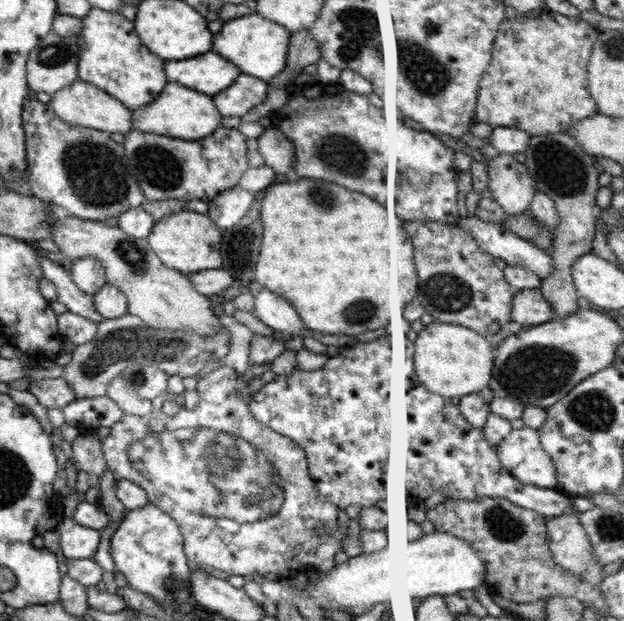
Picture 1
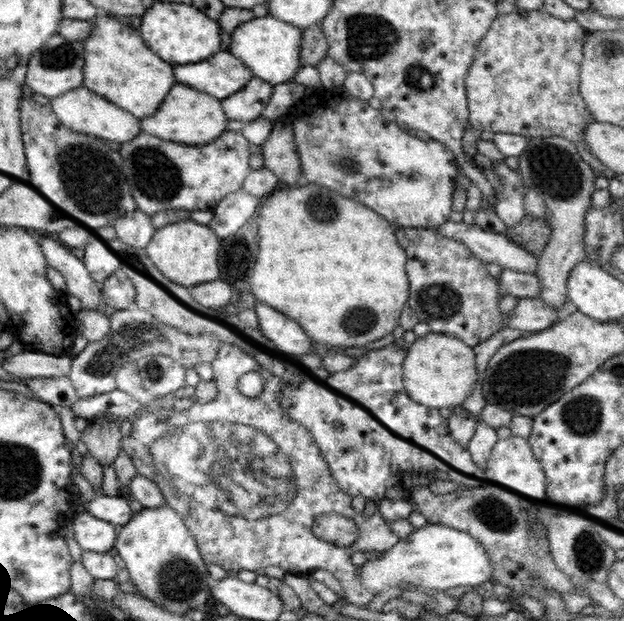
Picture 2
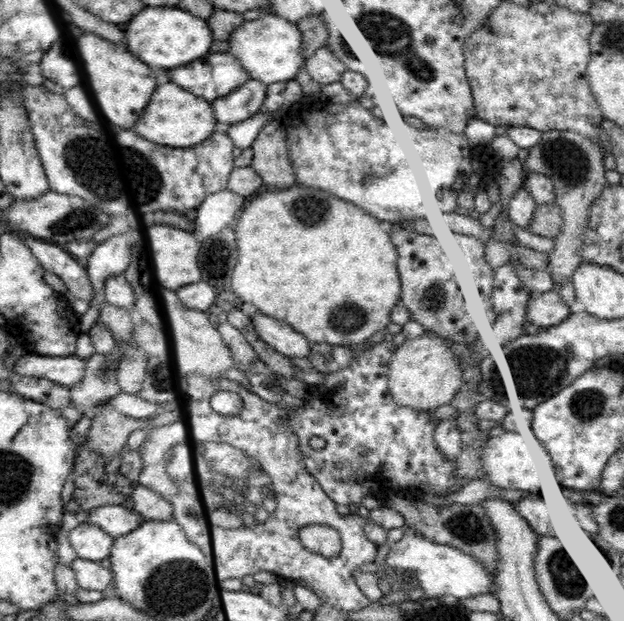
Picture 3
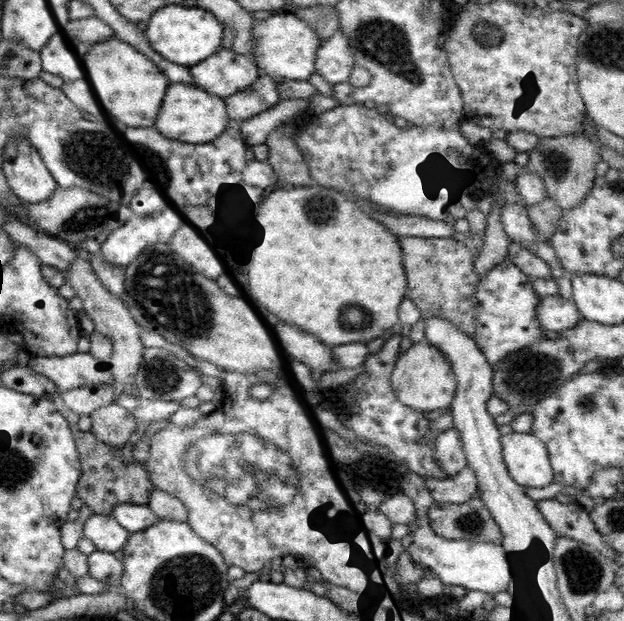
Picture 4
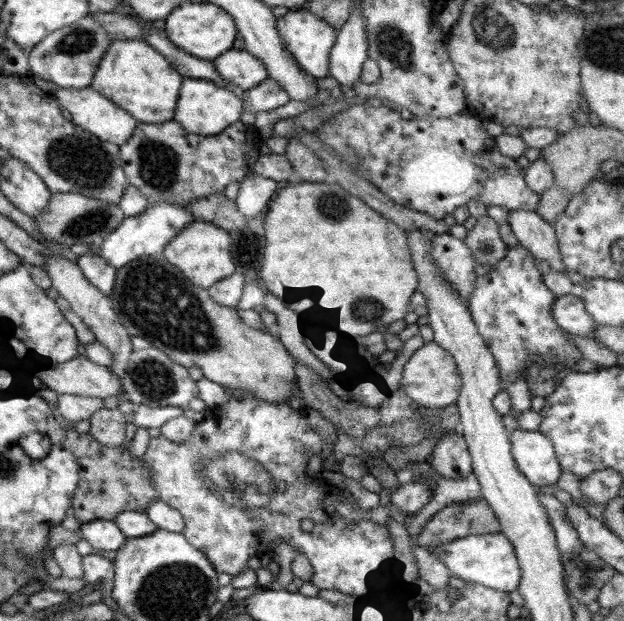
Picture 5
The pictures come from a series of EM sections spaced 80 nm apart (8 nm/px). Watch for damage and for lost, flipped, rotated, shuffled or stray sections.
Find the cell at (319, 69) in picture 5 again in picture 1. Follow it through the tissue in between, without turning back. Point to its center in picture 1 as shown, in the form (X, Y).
(257, 48)

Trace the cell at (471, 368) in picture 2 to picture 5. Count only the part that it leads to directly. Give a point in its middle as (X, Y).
(430, 377)

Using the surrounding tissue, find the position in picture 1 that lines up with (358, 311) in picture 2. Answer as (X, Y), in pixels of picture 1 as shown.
(360, 301)

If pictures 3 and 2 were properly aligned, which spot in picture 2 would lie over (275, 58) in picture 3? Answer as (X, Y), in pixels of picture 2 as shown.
(284, 57)

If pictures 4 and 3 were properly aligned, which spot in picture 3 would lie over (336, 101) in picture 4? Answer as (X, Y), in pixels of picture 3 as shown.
(332, 102)

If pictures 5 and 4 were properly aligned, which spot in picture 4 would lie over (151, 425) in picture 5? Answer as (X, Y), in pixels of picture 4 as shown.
(159, 421)

